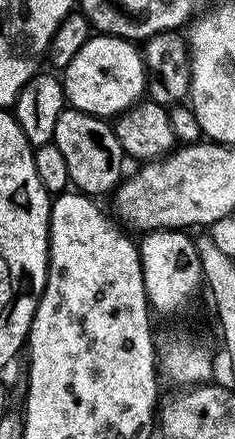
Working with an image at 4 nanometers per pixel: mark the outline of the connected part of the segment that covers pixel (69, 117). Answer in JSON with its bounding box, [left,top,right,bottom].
[53,107,125,199]

